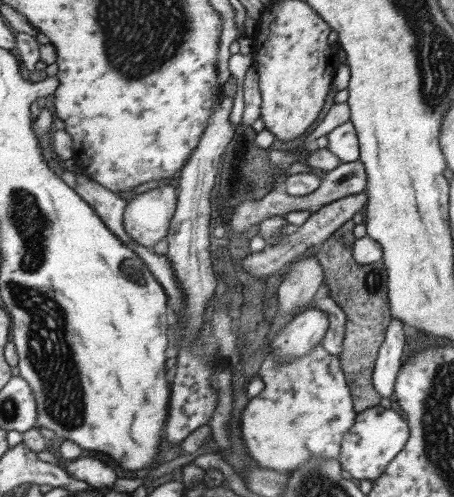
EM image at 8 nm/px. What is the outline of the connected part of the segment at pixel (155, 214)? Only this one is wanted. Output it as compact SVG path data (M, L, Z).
M160 184L136 195L125 208L125 230L138 244L155 246L161 238L168 237L179 193L178 184Z

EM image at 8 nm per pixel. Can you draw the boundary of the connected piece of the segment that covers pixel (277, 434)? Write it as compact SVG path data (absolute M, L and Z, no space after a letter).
M317 343L309 354L291 361L279 361L269 353L262 362L259 376L264 382L264 389L251 398L243 410L241 419L241 438L247 454L254 458L260 467L291 474L299 470L309 458L338 458L339 444L344 432L347 432L355 420L353 399L349 392L349 383L344 378L339 359Z

